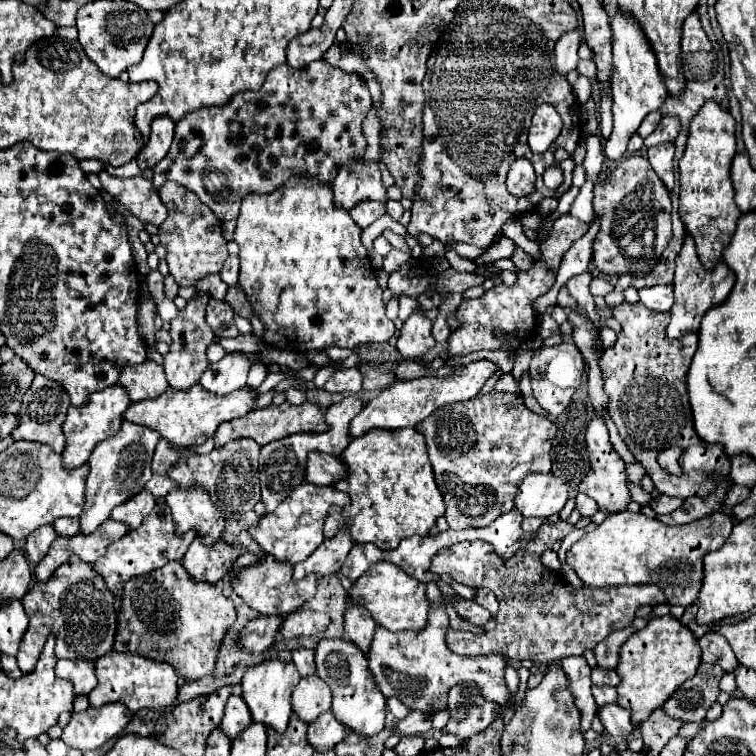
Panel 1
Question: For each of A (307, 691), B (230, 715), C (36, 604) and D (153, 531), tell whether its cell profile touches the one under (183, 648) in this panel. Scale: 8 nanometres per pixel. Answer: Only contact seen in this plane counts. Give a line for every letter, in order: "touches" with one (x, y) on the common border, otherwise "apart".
A: apart
B: apart
C: touches (117, 626)
D: touches (164, 565)

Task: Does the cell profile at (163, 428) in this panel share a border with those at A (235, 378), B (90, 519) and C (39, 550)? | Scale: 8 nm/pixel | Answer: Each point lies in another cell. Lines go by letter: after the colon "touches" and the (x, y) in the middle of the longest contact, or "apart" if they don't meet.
A: touches (219, 394)
B: touches (144, 426)
C: apart

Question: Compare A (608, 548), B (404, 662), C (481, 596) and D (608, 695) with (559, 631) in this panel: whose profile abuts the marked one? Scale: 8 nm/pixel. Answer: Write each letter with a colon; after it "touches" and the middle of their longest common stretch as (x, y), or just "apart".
A: touches (631, 585)
B: touches (469, 655)
C: touches (493, 593)
D: apart

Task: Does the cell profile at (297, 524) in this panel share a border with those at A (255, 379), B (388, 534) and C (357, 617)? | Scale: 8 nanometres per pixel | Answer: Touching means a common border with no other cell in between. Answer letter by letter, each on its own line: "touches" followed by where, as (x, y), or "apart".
A: apart
B: touches (336, 505)
C: apart

